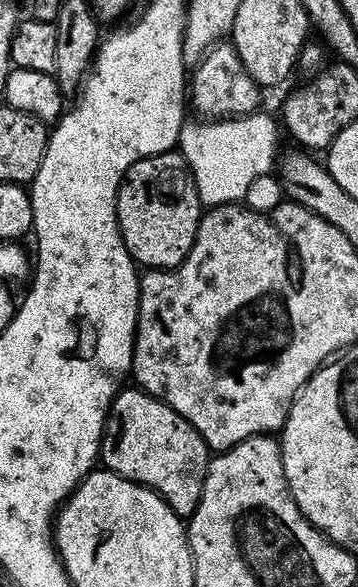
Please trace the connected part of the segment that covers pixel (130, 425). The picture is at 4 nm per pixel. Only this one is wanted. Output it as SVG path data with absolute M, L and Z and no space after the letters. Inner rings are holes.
M141 389L126 390L119 390L110 403L109 411L106 412L106 427L102 431L100 452L101 466L128 481L154 491L179 517L193 515L204 489L206 466L212 458L210 448L196 428L184 417L180 417L180 413L176 413L168 404L162 402L158 396L149 395Z

